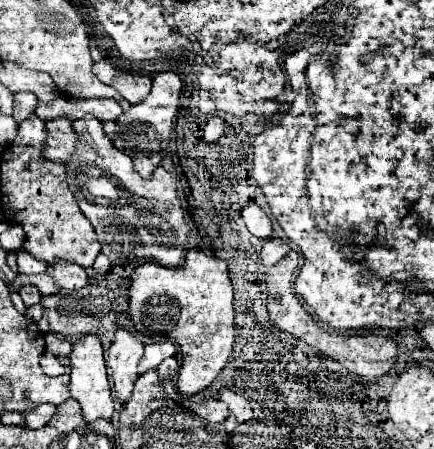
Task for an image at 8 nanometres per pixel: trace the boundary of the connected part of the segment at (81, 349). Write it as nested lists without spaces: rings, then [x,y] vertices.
[[[86,334],[86,336],[76,338],[72,342],[72,352],[70,352],[68,360],[70,360],[70,396],[80,402],[84,420],[86,422],[96,422],[98,418],[110,420],[114,414],[114,400],[110,394],[100,338],[96,334]]]

